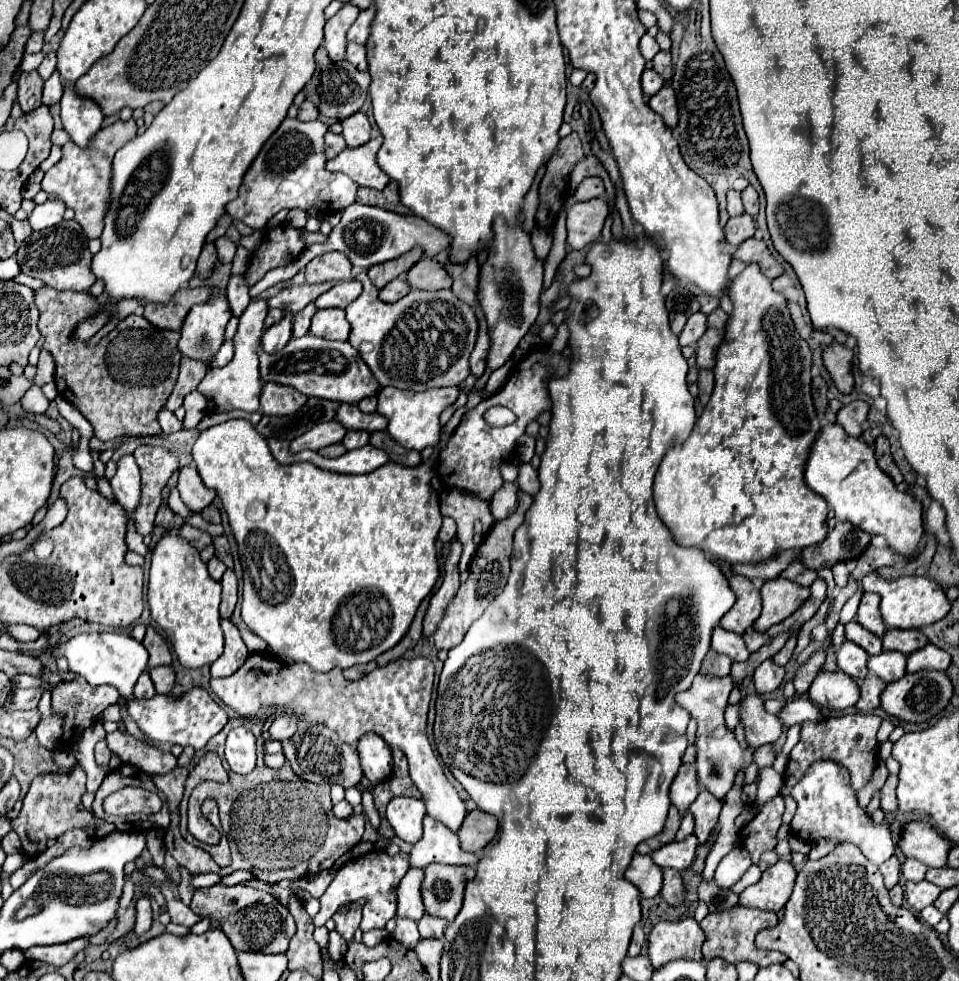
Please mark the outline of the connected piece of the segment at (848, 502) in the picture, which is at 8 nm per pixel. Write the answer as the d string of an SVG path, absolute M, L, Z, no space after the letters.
M829 423L829 425L821 427L817 439L813 441L813 445L809 449L809 457L807 457L807 465L805 465L805 483L811 491L815 491L817 495L827 499L829 507L835 511L837 521L849 521L869 535L883 533L887 537L889 547L893 547L897 553L909 555L909 557L915 555L917 543L923 537L923 507L909 493L897 491L891 477L887 477L887 473L883 473L877 467L873 449L861 437L859 439L849 437L839 423Z

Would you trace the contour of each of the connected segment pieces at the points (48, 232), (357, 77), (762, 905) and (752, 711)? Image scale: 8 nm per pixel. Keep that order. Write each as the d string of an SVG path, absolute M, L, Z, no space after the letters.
M61 221L59 225L47 227L43 231L33 231L17 249L17 261L23 273L41 279L45 285L55 287L57 291L87 291L93 283L95 283L95 275L91 273L89 265L91 265L91 253L89 253L89 237L83 233L81 225L77 221Z
M319 47L315 53L317 59L317 71L311 77L311 81L303 87L303 93L309 101L313 101L319 109L319 113L323 113L325 117L333 117L333 119L345 119L353 113L357 113L367 97L367 87L369 87L369 73L367 71L359 71L355 69L355 65L351 65L349 61L331 61L325 47Z
M779 859L773 867L763 873L763 877L755 885L747 887L739 895L739 905L763 911L779 911L791 895L795 877L797 871L793 869L793 865L789 861Z
M749 695L741 701L741 719L745 723L747 743L759 747L763 743L775 743L783 733L783 725L777 715L765 713L759 695Z

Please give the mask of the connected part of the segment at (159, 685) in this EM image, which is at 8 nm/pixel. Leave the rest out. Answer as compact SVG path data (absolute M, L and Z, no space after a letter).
M171 665L153 667L153 669L149 669L149 675L151 675L151 681L153 681L157 693L169 693L175 685L175 669Z

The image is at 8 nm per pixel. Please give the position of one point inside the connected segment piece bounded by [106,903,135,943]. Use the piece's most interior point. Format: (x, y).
(126, 920)

